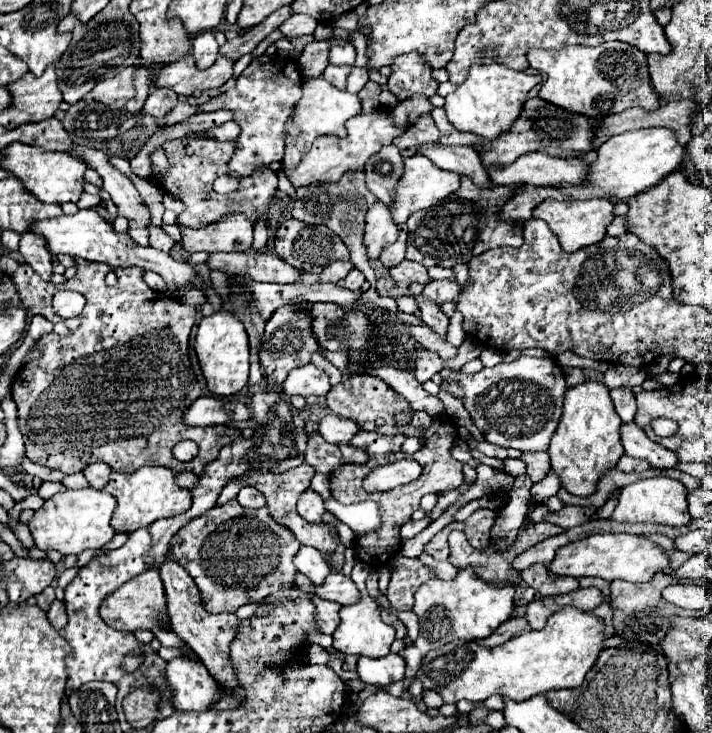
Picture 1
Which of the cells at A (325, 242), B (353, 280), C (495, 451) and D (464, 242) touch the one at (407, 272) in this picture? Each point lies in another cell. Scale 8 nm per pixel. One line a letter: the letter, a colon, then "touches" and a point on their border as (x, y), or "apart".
A: apart
B: apart
C: apart
D: touches (418, 262)

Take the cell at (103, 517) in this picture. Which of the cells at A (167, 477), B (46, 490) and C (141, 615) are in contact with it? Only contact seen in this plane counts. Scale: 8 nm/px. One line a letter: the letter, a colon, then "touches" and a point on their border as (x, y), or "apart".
A: touches (114, 508)
B: touches (54, 494)
C: apart

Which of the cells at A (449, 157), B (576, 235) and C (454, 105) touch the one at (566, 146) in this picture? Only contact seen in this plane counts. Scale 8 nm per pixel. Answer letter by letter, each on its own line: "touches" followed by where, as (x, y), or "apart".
A: touches (452, 144)
B: apart
C: touches (477, 133)

